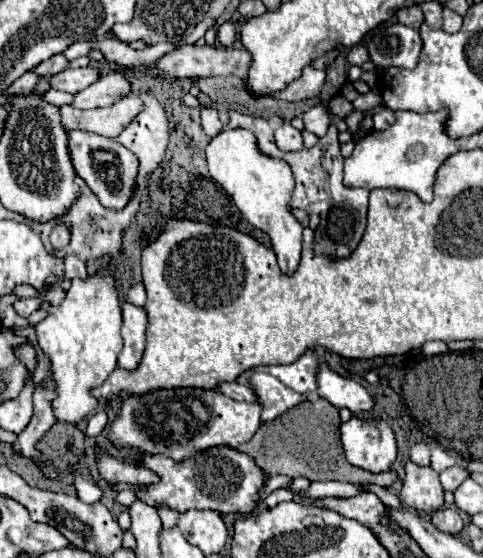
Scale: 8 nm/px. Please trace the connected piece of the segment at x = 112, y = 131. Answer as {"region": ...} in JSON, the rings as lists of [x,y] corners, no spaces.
{"region":[[[130,94],[112,106],[96,108],[96,110],[76,110],[72,106],[62,106],[60,116],[62,116],[62,126],[70,130],[78,128],[106,138],[114,138],[136,118],[140,108],[142,108],[142,100]]]}

